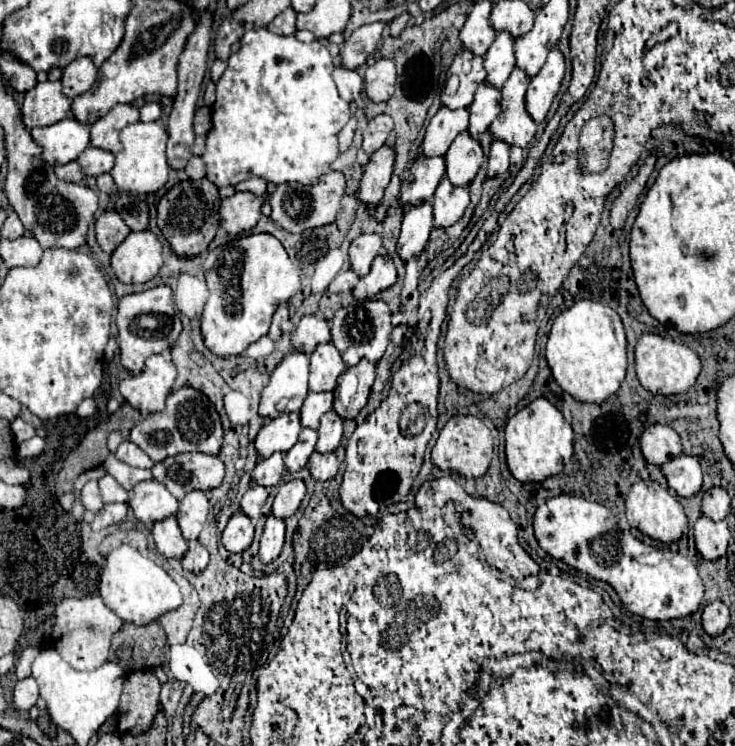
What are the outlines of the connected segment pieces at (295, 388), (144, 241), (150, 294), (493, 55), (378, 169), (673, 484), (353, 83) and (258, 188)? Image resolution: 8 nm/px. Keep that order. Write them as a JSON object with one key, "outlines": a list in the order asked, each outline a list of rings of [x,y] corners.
{"outlines":[[[[299,352],[285,356],[279,366],[273,370],[269,384],[261,392],[259,416],[277,418],[277,402],[287,398],[285,412],[299,412],[307,396],[307,378],[309,378],[309,358]]],[[[151,230],[131,232],[111,254],[111,268],[123,284],[143,284],[163,266],[163,246]]],[[[157,286],[145,292],[127,294],[119,300],[119,312],[117,312],[117,330],[119,330],[119,350],[121,350],[121,364],[133,372],[139,374],[143,370],[145,360],[153,354],[161,354],[163,350],[171,348],[171,344],[181,334],[181,320],[175,314],[175,302],[169,286]]],[[[499,32],[495,42],[491,44],[491,48],[485,54],[487,84],[493,88],[501,88],[513,68],[515,68],[513,38],[507,32]]],[[[383,146],[371,154],[371,162],[365,166],[359,190],[355,194],[357,200],[361,200],[367,206],[377,206],[381,202],[385,186],[389,184],[393,174],[393,162],[395,152],[389,146]]],[[[681,454],[679,458],[673,458],[671,462],[661,466],[669,488],[677,492],[677,496],[693,496],[701,490],[701,466],[695,456]]],[[[337,62],[335,70],[333,70],[333,80],[335,80],[335,84],[337,84],[339,94],[341,94],[343,100],[353,102],[353,100],[359,98],[361,88],[363,88],[363,80],[361,80],[361,76],[355,70],[347,70],[347,68],[343,68]]],[[[251,178],[251,180],[239,182],[239,184],[235,186],[237,192],[247,190],[247,192],[253,192],[255,196],[263,196],[263,194],[265,194],[265,188],[267,188],[267,182],[263,182],[263,178]]]]}

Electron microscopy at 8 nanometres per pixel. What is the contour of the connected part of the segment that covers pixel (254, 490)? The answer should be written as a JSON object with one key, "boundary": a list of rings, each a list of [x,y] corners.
{"boundary":[[[253,484],[253,486],[245,492],[245,496],[241,498],[241,512],[243,512],[245,516],[249,516],[251,522],[257,522],[259,516],[261,516],[261,508],[263,508],[265,500],[267,500],[267,490],[265,490],[263,486]]]}

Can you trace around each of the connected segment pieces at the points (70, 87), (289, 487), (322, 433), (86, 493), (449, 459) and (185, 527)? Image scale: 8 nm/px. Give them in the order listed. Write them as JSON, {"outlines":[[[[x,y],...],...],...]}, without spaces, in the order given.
{"outlines":[[[[77,58],[63,68],[63,94],[67,98],[75,98],[87,92],[97,80],[97,66],[89,58]]],[[[289,480],[279,486],[279,492],[273,500],[273,516],[275,518],[289,518],[297,512],[301,506],[301,500],[305,496],[305,484],[303,480]]],[[[331,410],[331,412],[327,412],[327,414],[321,416],[321,426],[319,426],[317,432],[319,432],[319,440],[317,440],[315,450],[321,452],[321,454],[329,454],[341,442],[341,436],[343,436],[343,420]]],[[[89,480],[83,486],[83,490],[81,490],[81,504],[85,506],[85,510],[91,510],[91,512],[99,512],[103,508],[103,502],[99,498],[97,480]]],[[[453,416],[447,420],[439,438],[431,450],[431,460],[443,472],[453,470],[469,479],[485,475],[493,458],[493,436],[491,430],[477,416]]],[[[193,490],[189,492],[181,502],[179,502],[179,510],[177,510],[177,522],[179,528],[183,532],[185,540],[197,540],[205,520],[209,514],[209,502],[205,492],[201,490]]]]}

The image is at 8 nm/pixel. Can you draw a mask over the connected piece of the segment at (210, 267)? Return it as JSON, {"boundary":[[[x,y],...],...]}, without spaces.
{"boundary":[[[251,234],[215,248],[207,254],[203,272],[211,292],[201,316],[201,332],[205,346],[217,356],[237,356],[265,336],[273,312],[299,290],[299,270],[273,234]]]}

